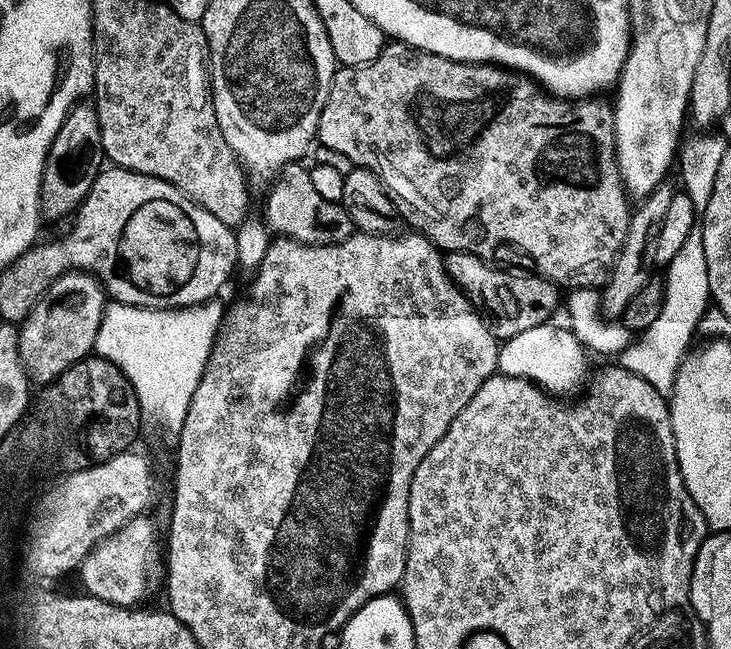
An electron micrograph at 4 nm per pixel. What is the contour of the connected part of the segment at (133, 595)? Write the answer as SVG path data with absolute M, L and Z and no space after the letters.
M147 515L135 516L130 522L110 534L100 544L92 547L92 552L80 563L78 577L84 583L83 591L94 598L102 598L111 604L123 604L125 606L139 605L139 600L148 592L148 571L156 560L156 528L148 521Z

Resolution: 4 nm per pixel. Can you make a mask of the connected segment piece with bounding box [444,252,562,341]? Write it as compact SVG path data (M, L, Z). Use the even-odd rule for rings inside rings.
M469 252L447 253L444 256L444 268L453 284L473 304L482 305L483 315L490 321L493 334L501 341L522 334L522 330L549 323L553 319L552 311L556 307L559 309L562 304L561 289L545 276L537 276L531 270L501 270Z

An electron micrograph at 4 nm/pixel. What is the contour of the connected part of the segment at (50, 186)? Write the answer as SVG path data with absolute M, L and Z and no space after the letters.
M77 103L69 109L45 159L40 188L40 215L45 221L60 220L68 215L71 217L84 203L86 194L90 194L94 178L106 164L96 109L91 103L84 103Z

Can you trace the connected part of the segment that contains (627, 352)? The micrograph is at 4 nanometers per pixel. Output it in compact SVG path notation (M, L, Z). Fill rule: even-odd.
M699 227L690 230L682 250L678 250L678 254L674 254L672 261L666 265L666 272L668 276L663 277L664 305L661 316L655 319L654 324L644 331L639 339L622 349L618 355L618 364L619 367L630 370L646 382L650 382L654 390L668 394L672 391L680 364L689 351L688 343L692 340L692 334L697 333L697 324L710 307L706 254Z

